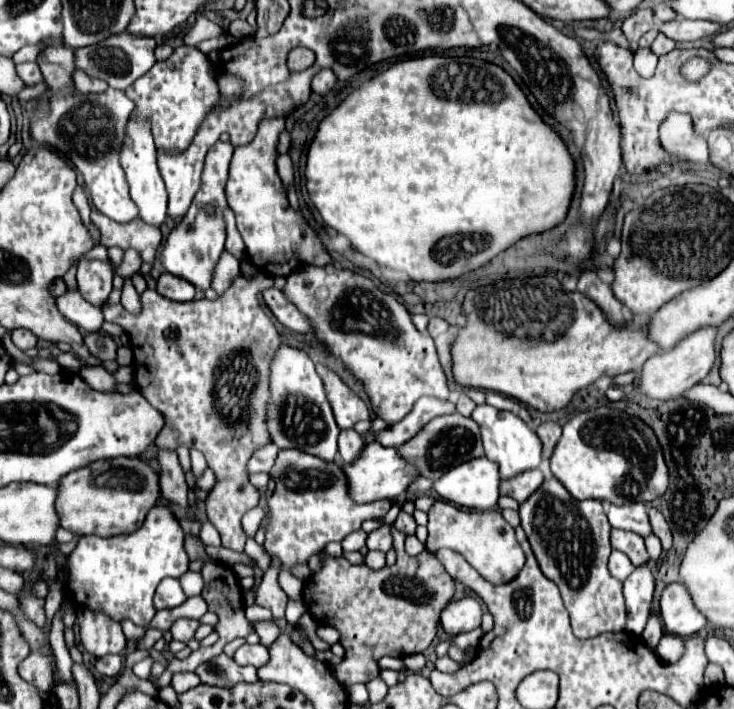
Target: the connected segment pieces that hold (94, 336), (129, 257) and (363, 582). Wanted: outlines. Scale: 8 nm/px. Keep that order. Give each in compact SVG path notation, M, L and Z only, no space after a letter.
M88 333L86 335L86 347L90 355L98 357L100 361L116 361L116 343L106 333Z
M128 249L128 251L124 251L122 265L116 267L116 275L120 275L120 277L132 277L134 273L140 271L140 265L142 265L140 255L134 249Z
M426 549L418 557L398 555L392 567L380 571L372 571L368 565L352 565L346 557L324 555L322 569L304 583L302 599L316 621L340 631L346 659L334 665L334 677L350 687L378 677L378 659L384 655L424 653L438 633L440 613L454 597L454 587L454 579Z

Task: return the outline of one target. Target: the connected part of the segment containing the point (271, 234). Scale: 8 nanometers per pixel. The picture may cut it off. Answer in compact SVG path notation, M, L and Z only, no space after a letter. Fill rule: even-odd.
M284 117L262 119L258 125L256 137L234 149L234 157L230 163L230 175L225 185L226 199L230 209L236 215L238 231L246 243L246 253L250 261L270 275L288 277L294 267L300 263L310 265L328 265L332 257L326 253L322 241L308 227L302 215L294 213L288 205L288 199L282 189L282 181L276 173L276 141L280 131L284 129Z

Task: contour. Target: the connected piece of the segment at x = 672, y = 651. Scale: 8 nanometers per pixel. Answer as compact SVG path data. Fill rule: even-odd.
M664 633L662 639L660 639L660 643L658 643L658 647L656 647L656 653L658 653L658 657L662 661L674 663L682 655L682 639L674 637L670 633Z

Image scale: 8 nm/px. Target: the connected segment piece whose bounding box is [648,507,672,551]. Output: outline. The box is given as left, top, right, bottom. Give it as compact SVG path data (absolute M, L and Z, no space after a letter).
M654 507L648 509L648 517L650 517L650 525L652 525L652 533L662 541L662 549L668 551L672 545L672 535L670 535L670 527L666 523L666 519L662 517L662 513Z

